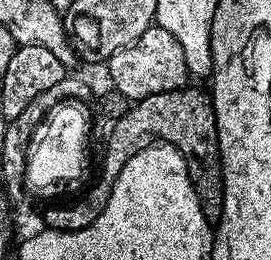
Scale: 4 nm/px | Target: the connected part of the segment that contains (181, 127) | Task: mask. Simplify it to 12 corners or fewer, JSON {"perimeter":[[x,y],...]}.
{"perimeter":[[182,88],[138,98],[112,123],[101,174],[169,142],[210,224],[221,220],[213,100]]}

